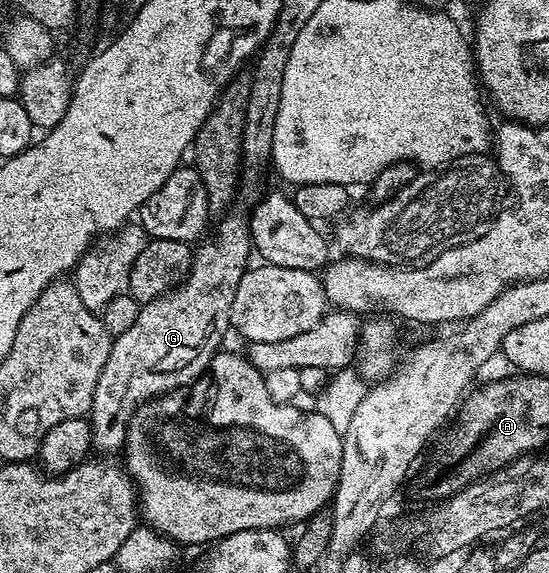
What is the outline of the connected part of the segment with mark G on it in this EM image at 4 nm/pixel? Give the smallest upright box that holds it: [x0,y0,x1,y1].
[90,212,254,456]

